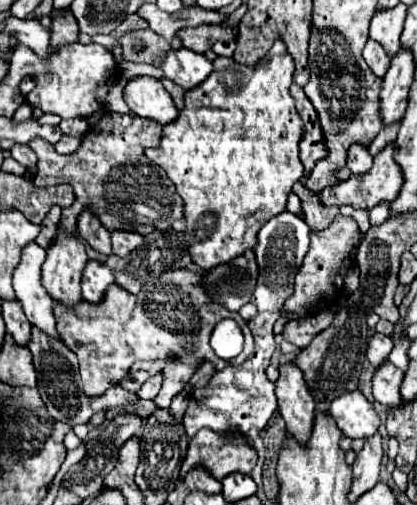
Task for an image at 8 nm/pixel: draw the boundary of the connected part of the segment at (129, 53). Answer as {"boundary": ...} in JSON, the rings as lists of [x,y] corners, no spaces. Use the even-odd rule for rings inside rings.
{"boundary":[[[149,28],[125,34],[119,40],[119,44],[123,46],[125,60],[129,60],[129,62],[145,62],[145,64],[153,64],[153,66],[159,66],[159,58],[171,48],[165,38],[153,34]],[[133,40],[141,40],[147,46],[147,52],[135,52]]]}

